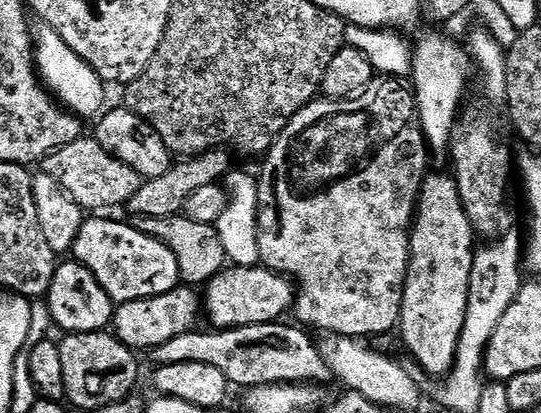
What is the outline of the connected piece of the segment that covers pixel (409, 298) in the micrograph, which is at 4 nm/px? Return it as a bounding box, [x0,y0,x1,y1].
[397,173,477,374]

